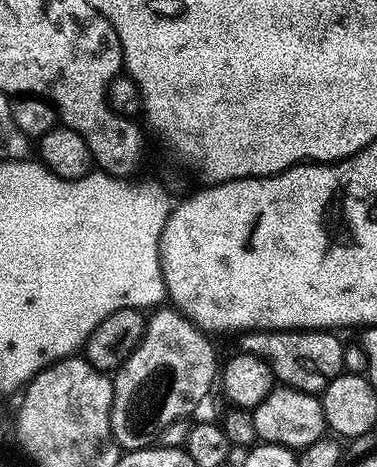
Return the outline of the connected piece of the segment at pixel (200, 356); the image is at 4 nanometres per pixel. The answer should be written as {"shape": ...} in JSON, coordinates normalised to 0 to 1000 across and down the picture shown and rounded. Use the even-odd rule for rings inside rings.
{"shape":[[[416,660],[406,679],[390,681],[369,743],[297,807],[297,929],[329,966],[390,961],[435,916],[467,899],[507,895],[531,857],[578,816],[573,747],[552,732],[554,715],[475,662],[435,660]]]}

